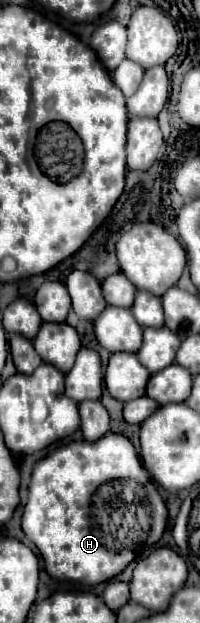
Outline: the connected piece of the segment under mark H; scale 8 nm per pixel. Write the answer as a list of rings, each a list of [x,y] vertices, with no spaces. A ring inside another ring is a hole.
[[[106,433],[98,441],[70,442],[34,465],[22,531],[38,547],[50,577],[98,585],[122,573],[144,549],[158,543],[166,529],[166,519],[168,509],[142,467],[134,445],[124,435]]]

